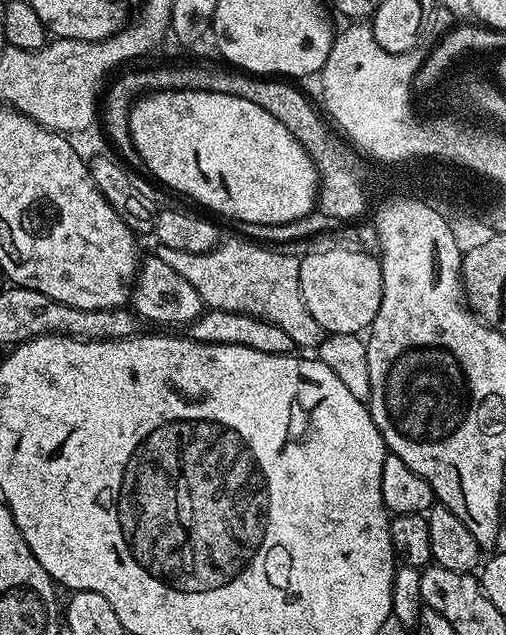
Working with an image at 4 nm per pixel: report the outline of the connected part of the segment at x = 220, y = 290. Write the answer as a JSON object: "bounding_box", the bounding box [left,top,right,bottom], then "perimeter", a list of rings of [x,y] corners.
{"bounding_box":[154,238,328,351],"perimeter":[[[238,238],[225,239],[212,250],[202,254],[190,254],[189,251],[176,250],[174,247],[157,243],[155,245],[156,248],[154,248],[154,254],[161,258],[166,266],[173,267],[178,274],[182,275],[186,282],[190,283],[190,286],[193,286],[207,309],[246,313],[259,319],[269,320],[286,332],[295,347],[302,347],[312,351],[318,350],[328,333],[315,321],[313,314],[306,307],[305,299],[302,298],[301,259],[280,254],[273,247],[265,246],[249,239]]]}

